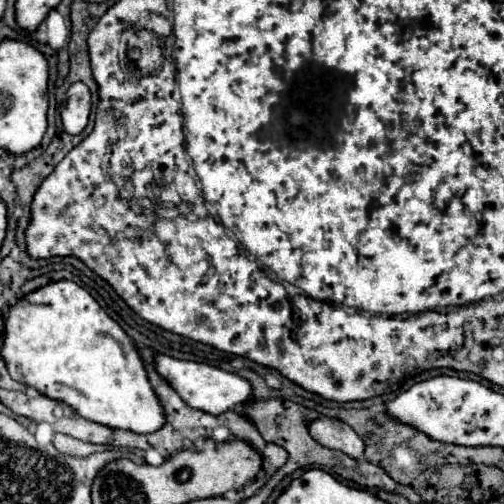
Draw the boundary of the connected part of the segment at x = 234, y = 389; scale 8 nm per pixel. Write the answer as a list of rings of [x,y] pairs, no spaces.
[[[156,354],[156,368],[158,368],[160,376],[164,376],[172,384],[172,388],[182,396],[182,400],[188,406],[210,412],[210,414],[228,412],[234,406],[248,402],[248,398],[252,396],[252,384],[246,378],[220,370],[216,366],[190,362],[190,360],[176,360],[176,358],[170,358],[164,354]]]

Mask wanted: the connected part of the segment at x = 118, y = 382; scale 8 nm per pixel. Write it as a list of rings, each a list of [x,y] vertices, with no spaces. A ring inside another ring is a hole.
[[[60,280],[34,290],[8,310],[4,318],[2,358],[16,382],[32,386],[44,396],[72,406],[82,418],[90,422],[108,428],[130,430],[136,434],[152,434],[166,424],[164,408],[148,380],[134,340],[100,308],[100,304],[84,288],[70,280]]]

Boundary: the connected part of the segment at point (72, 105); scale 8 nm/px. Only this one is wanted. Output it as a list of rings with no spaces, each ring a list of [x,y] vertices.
[[[74,82],[68,92],[66,92],[66,112],[64,112],[64,106],[62,106],[62,112],[60,112],[62,120],[64,120],[64,130],[68,134],[80,134],[84,128],[86,128],[86,122],[88,122],[88,116],[90,116],[90,90],[86,84],[82,82]]]

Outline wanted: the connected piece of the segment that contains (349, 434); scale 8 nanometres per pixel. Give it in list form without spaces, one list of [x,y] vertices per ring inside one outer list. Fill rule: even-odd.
[[[318,418],[310,424],[312,438],[330,450],[340,450],[354,460],[360,460],[364,456],[364,440],[342,420],[336,418]]]

